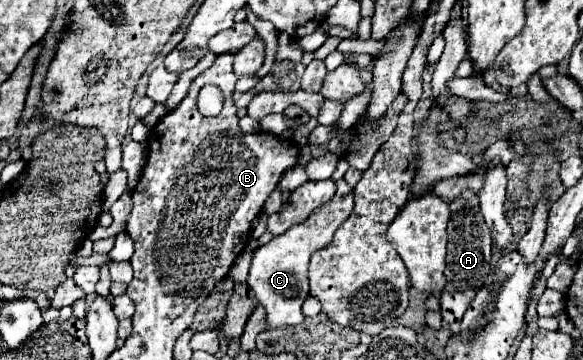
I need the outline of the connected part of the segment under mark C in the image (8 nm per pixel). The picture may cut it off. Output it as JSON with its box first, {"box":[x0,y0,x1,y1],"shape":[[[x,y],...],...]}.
{"box":[249,180,353,330],"shape":[[[337,180],[335,196],[313,210],[303,222],[293,224],[281,236],[275,236],[269,244],[253,250],[253,264],[249,272],[249,288],[255,292],[259,304],[265,308],[265,330],[275,330],[281,326],[297,326],[305,320],[301,312],[303,300],[309,292],[307,266],[309,258],[317,248],[323,248],[333,238],[335,230],[345,222],[353,210],[353,188],[345,180]]]}

